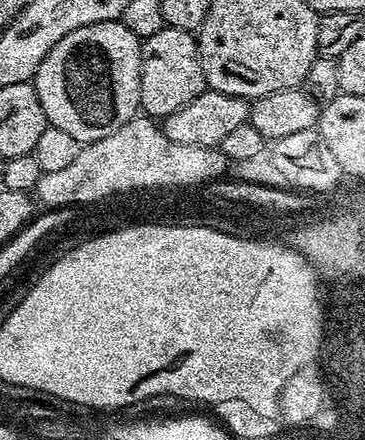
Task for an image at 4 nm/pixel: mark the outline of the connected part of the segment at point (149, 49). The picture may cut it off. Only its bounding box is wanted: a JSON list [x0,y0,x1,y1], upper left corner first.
[139,28,197,120]

